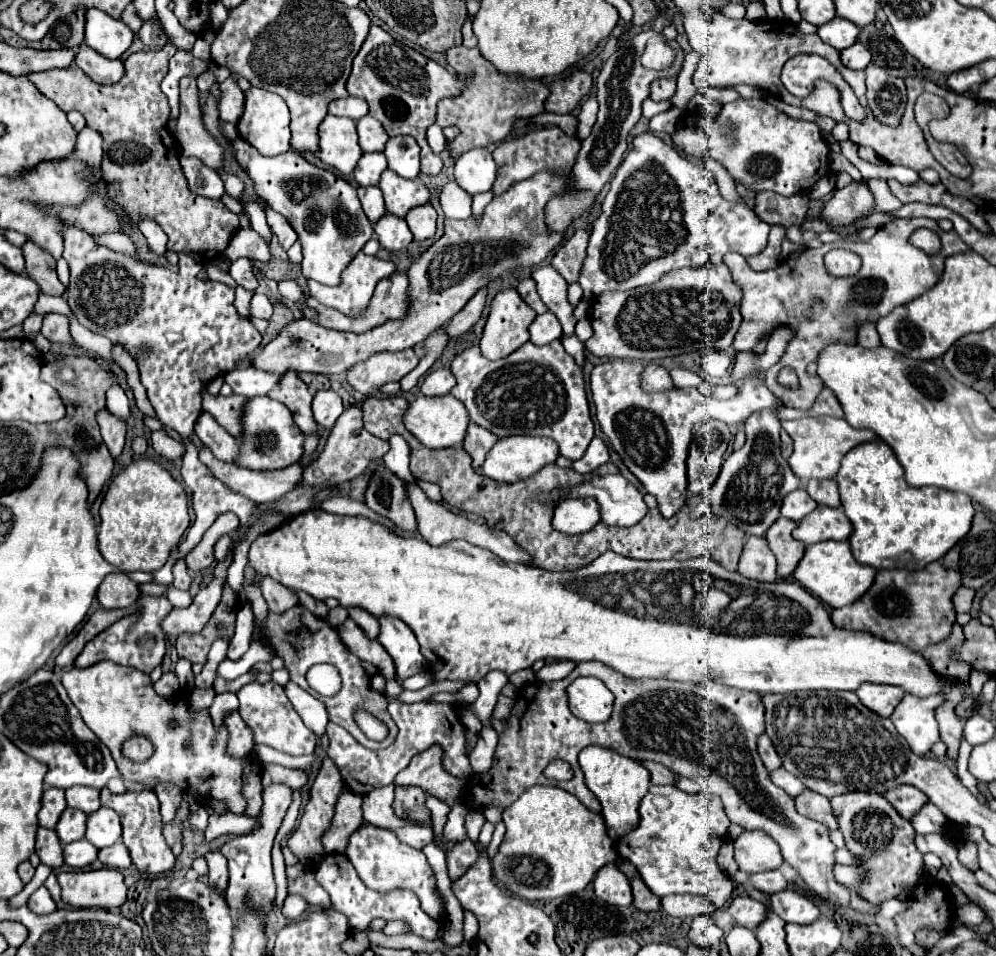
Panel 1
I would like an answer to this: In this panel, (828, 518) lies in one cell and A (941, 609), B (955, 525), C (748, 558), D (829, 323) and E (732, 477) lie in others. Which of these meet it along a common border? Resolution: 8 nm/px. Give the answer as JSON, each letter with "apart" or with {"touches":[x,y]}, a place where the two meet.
{"A":"apart","B":{"touches":[849,520]},"C":"apart","D":"apart","E":"apart"}

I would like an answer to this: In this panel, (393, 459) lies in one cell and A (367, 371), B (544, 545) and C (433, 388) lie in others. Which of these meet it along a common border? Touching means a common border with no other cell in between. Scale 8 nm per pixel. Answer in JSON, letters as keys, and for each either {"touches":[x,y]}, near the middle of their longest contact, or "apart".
{"A":"apart","B":{"touches":[410,452]},"C":"apart"}

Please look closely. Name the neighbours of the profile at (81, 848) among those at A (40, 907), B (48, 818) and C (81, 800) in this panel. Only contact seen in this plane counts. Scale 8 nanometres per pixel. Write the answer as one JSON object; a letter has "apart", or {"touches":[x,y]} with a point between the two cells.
{"A":"apart","B":"apart","C":"apart"}

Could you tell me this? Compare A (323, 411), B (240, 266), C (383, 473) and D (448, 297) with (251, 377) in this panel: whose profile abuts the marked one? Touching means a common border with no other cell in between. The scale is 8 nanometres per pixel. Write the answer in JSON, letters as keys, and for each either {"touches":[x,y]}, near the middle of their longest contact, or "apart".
{"A":"apart","B":"apart","C":"apart","D":{"touches":[264,370]}}

